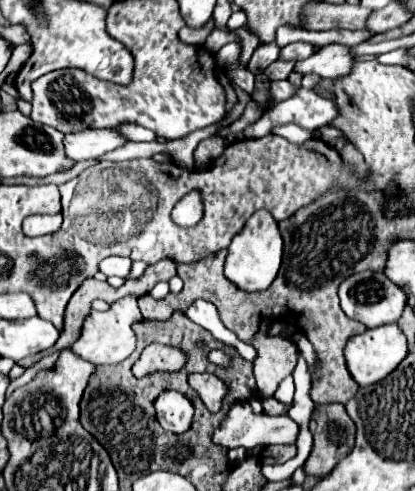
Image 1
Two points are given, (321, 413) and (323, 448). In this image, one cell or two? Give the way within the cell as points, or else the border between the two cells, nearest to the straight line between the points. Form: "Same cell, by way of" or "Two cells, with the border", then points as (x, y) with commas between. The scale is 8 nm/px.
Same cell, by way of (324, 431)

